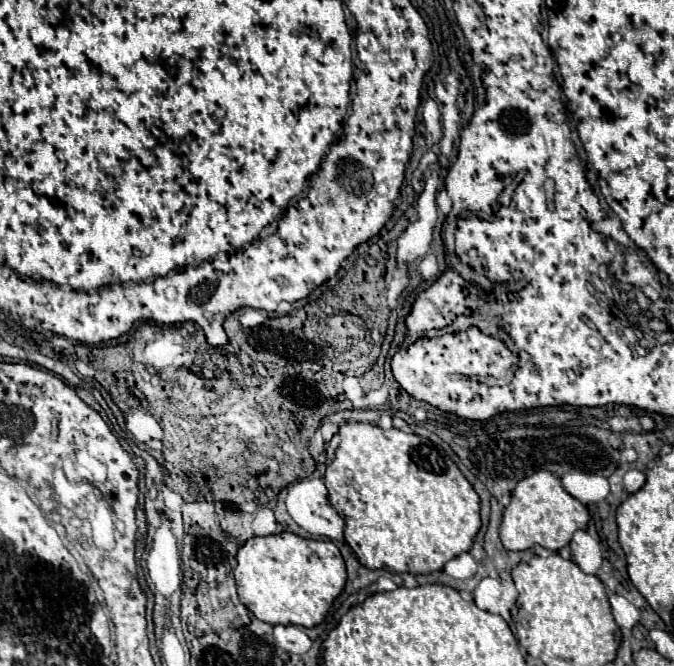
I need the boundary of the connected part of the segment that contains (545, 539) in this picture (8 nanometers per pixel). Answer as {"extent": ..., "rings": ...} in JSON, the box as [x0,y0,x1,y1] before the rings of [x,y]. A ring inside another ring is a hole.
{"extent":[500,471,588,551],"rings":[[[536,471],[524,477],[512,491],[512,501],[504,509],[500,539],[508,551],[530,549],[532,545],[542,545],[548,551],[560,551],[570,543],[578,529],[586,529],[588,521],[588,507],[564,491],[558,475],[550,471]]]}

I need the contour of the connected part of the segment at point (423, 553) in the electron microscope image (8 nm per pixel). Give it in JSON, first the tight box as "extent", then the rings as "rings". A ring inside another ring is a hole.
{"extent":[324,423,482,575],"rings":[[[344,423],[340,433],[336,433],[326,445],[324,485],[332,507],[346,523],[346,543],[368,569],[412,575],[442,571],[446,561],[470,551],[482,525],[480,497],[450,455],[430,439],[400,429],[384,431],[372,423]]]}

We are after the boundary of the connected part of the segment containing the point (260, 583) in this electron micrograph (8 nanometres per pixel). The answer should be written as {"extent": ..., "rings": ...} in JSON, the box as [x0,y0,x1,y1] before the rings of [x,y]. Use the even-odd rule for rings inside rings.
{"extent":[234,533,346,627],"rings":[[[278,533],[278,535],[248,539],[238,551],[238,565],[234,569],[234,577],[236,577],[240,601],[260,621],[270,625],[314,627],[326,617],[330,605],[342,593],[346,583],[346,567],[338,547],[332,541],[314,541],[314,539],[302,539],[294,533]]]}

